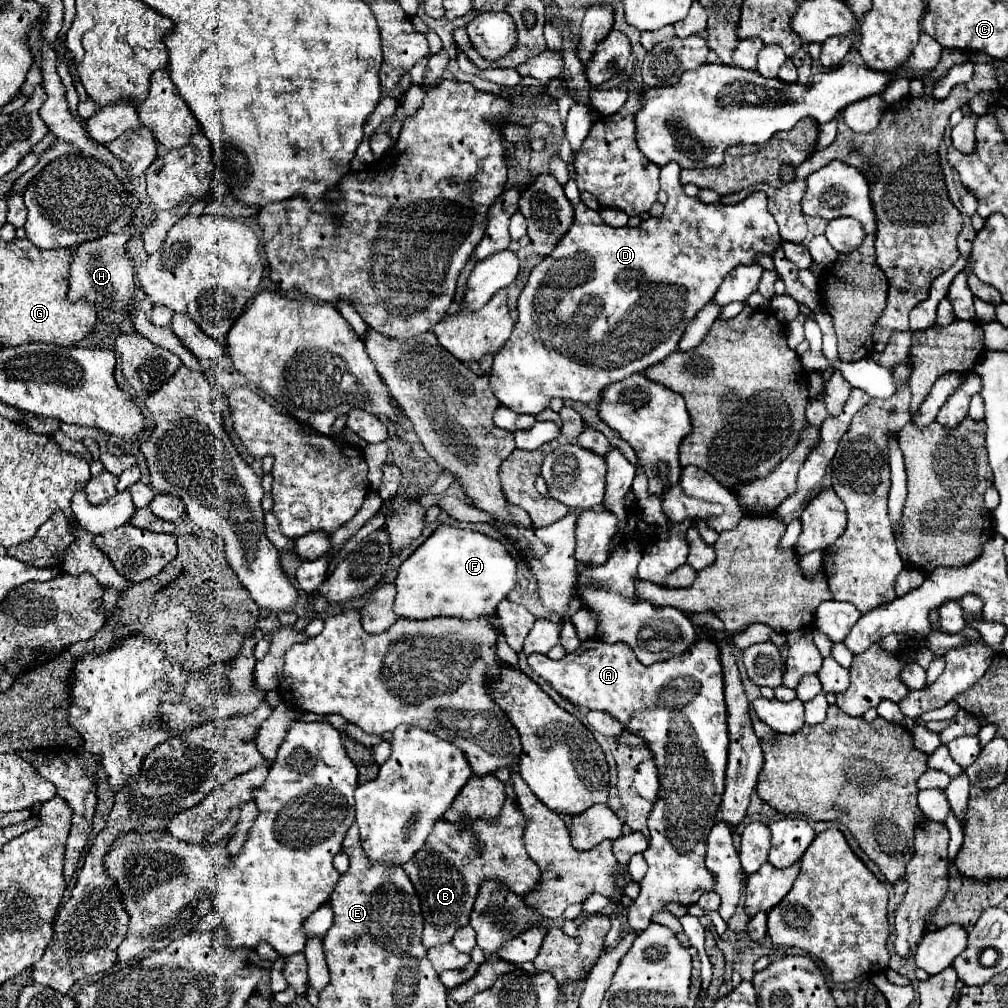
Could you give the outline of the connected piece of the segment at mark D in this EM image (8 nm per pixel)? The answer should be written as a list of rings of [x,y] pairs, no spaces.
[[[664,164],[660,188],[668,194],[664,214],[650,218],[636,228],[612,228],[598,212],[584,206],[574,184],[574,166],[568,166],[570,182],[564,192],[574,206],[574,224],[558,242],[554,252],[532,270],[520,298],[518,322],[506,346],[494,356],[490,388],[500,404],[518,414],[540,414],[552,398],[594,404],[600,392],[618,380],[662,362],[678,348],[688,322],[708,304],[722,284],[722,278],[736,264],[750,264],[756,254],[772,254],[781,243],[778,225],[766,208],[762,192],[750,194],[738,204],[702,204],[688,198],[678,182],[680,166]]]

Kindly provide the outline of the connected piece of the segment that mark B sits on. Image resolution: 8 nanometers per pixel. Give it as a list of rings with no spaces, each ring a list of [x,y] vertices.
[[[506,798],[504,806],[496,820],[464,820],[456,826],[448,820],[438,820],[434,824],[426,844],[414,854],[414,860],[402,864],[406,874],[410,876],[424,914],[424,938],[422,944],[432,948],[436,944],[446,944],[452,940],[458,926],[466,926],[474,900],[482,882],[496,880],[506,886],[510,892],[526,894],[536,888],[540,880],[538,864],[530,860],[524,850],[522,834],[524,834],[524,818],[516,808],[514,800]]]

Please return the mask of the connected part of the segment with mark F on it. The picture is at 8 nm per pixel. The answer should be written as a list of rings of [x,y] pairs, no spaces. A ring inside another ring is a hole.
[[[438,526],[438,530],[398,568],[394,612],[398,618],[406,620],[422,620],[436,616],[456,616],[466,620],[484,616],[486,620],[492,620],[498,602],[506,598],[506,594],[514,586],[516,586],[516,560],[498,540],[472,530]]]

